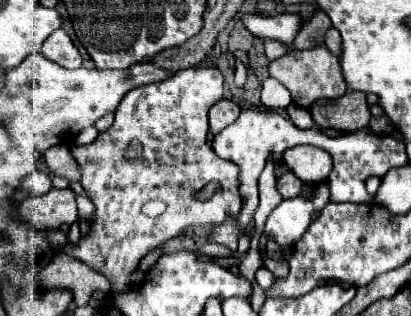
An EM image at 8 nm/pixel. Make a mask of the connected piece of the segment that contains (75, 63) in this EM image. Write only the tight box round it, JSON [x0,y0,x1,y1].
[42,28,82,68]

